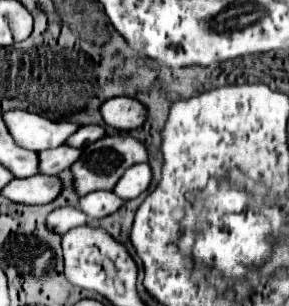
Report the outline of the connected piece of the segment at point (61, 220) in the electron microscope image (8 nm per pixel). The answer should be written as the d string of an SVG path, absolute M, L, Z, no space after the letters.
M73 206L57 208L57 210L53 210L53 212L49 214L49 218L47 218L49 228L53 228L53 230L59 232L59 234L65 234L67 230L71 230L71 228L75 228L75 226L83 226L83 224L87 224L87 222L89 222L87 214L81 212L81 210L77 210L77 208L73 208Z

